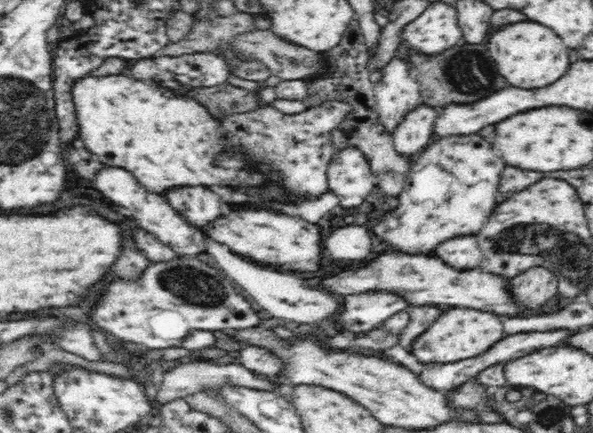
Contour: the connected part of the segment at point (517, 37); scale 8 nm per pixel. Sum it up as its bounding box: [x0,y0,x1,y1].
[488,22,568,88]

